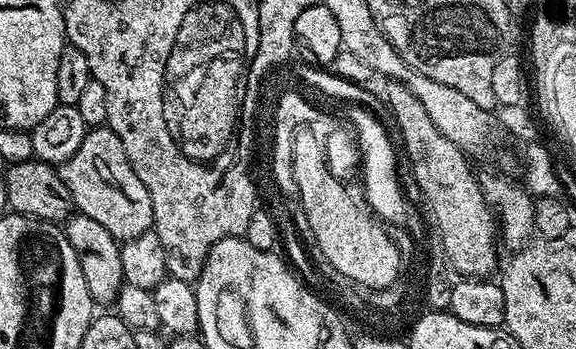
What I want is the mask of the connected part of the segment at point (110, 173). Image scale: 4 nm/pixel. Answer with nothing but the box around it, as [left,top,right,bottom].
[62,124,153,242]

